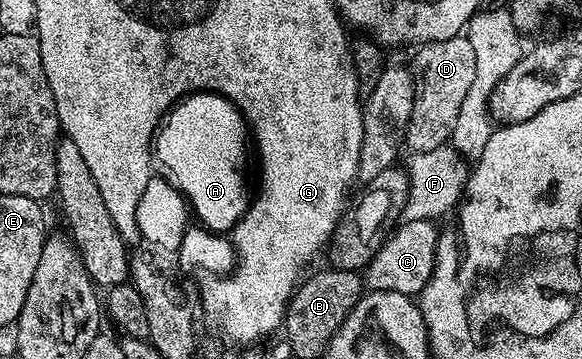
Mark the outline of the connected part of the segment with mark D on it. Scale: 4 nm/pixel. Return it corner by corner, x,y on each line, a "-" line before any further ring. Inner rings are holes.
465,35
441,39
414,50
414,79
417,82
412,117
408,121
405,145
411,153
433,151
450,142
457,115
469,94
476,74
476,54

